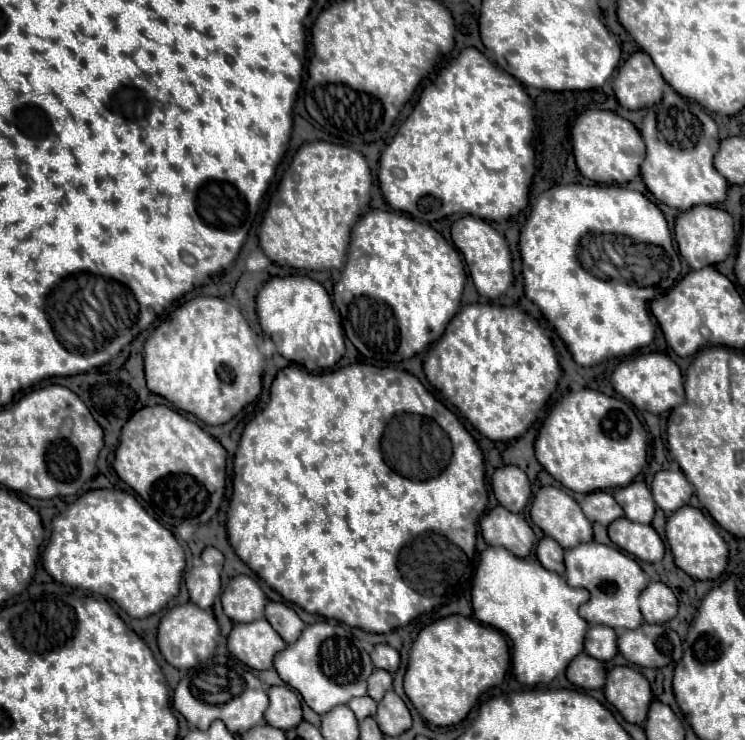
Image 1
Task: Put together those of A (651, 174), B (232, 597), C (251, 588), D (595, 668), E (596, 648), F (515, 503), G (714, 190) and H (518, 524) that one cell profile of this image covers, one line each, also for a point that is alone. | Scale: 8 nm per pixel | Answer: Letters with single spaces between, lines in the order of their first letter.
A G
B C
D
E
F
H

